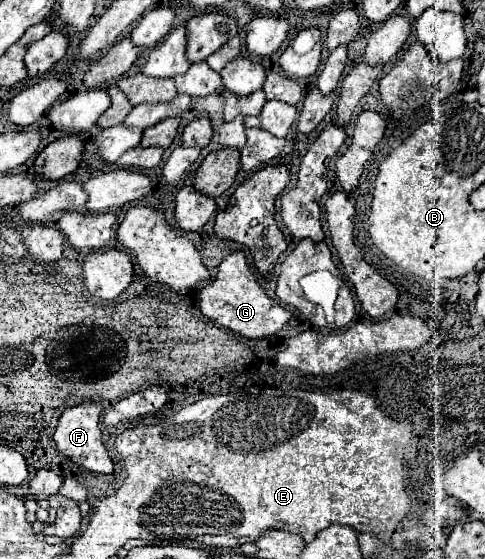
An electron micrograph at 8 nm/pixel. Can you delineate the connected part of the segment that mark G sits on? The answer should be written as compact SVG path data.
M240 251L230 253L218 267L218 277L202 287L200 291L200 311L206 319L216 325L222 325L248 339L264 339L276 335L282 325L290 319L290 311L272 301L264 289L256 283L256 277L250 273L246 259Z

